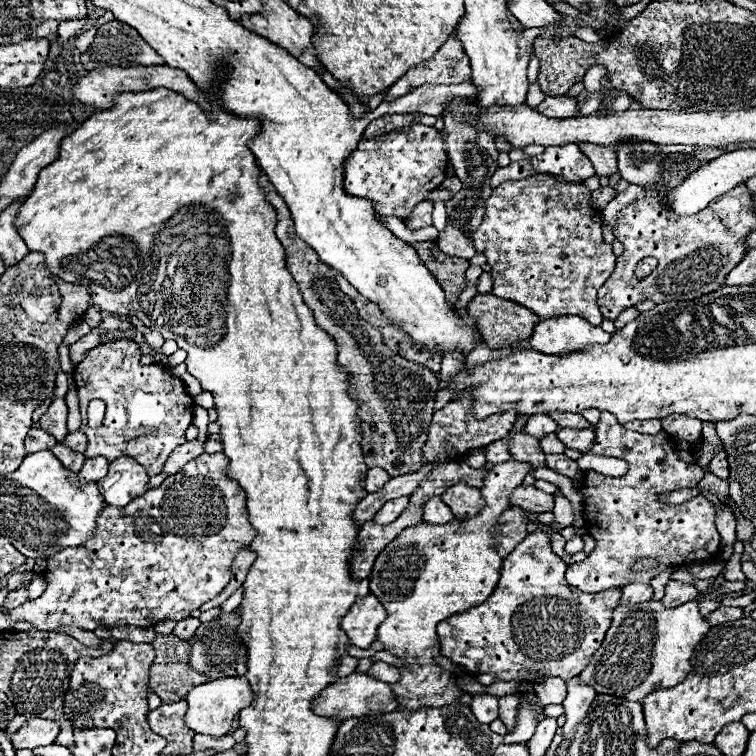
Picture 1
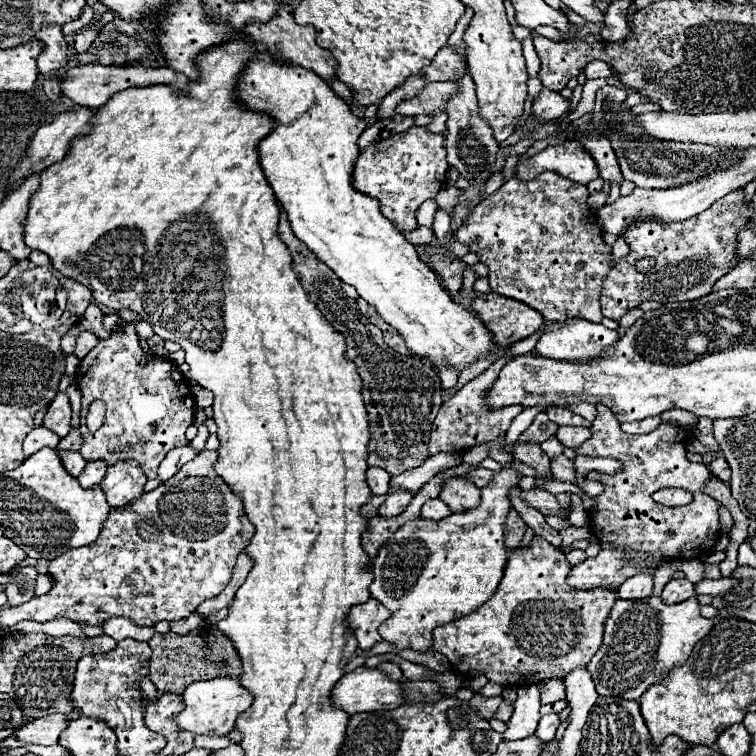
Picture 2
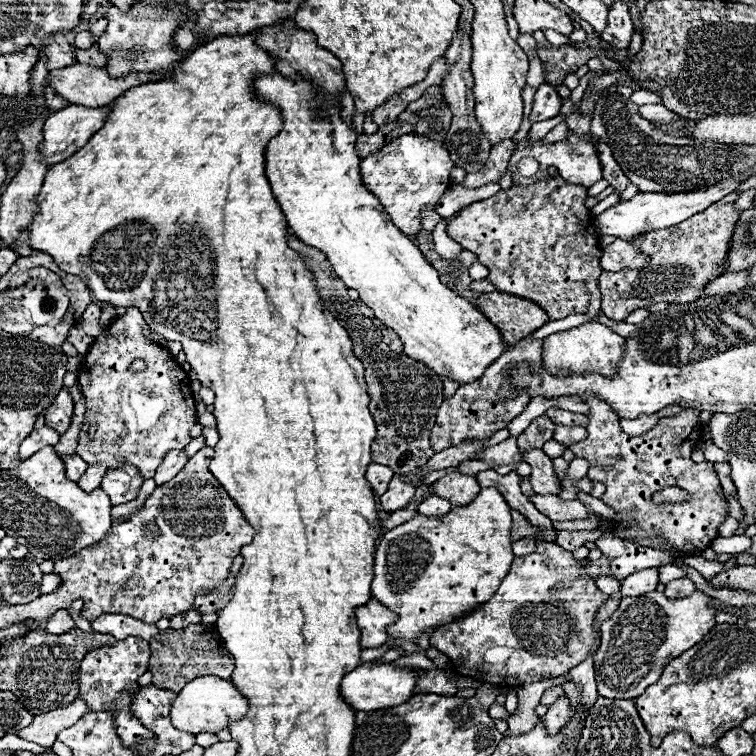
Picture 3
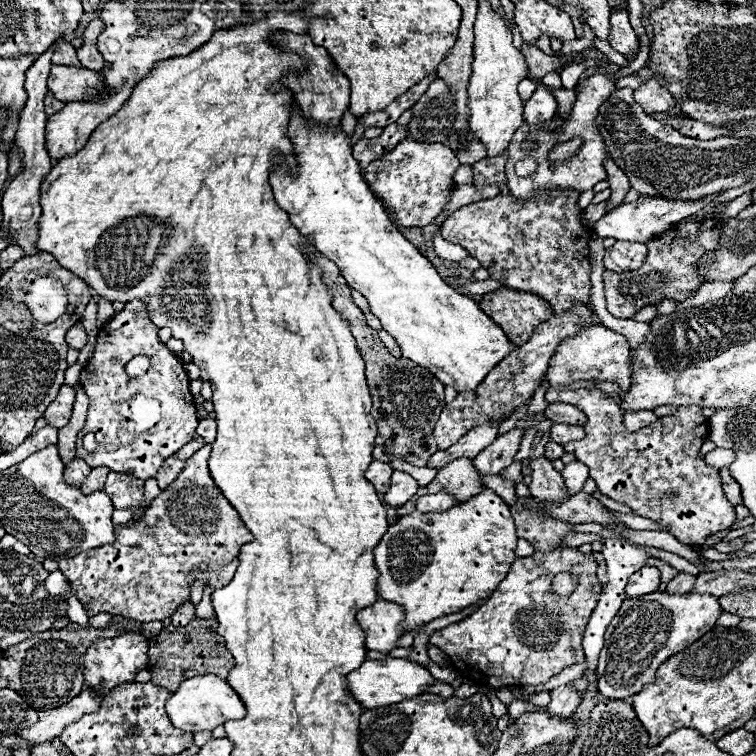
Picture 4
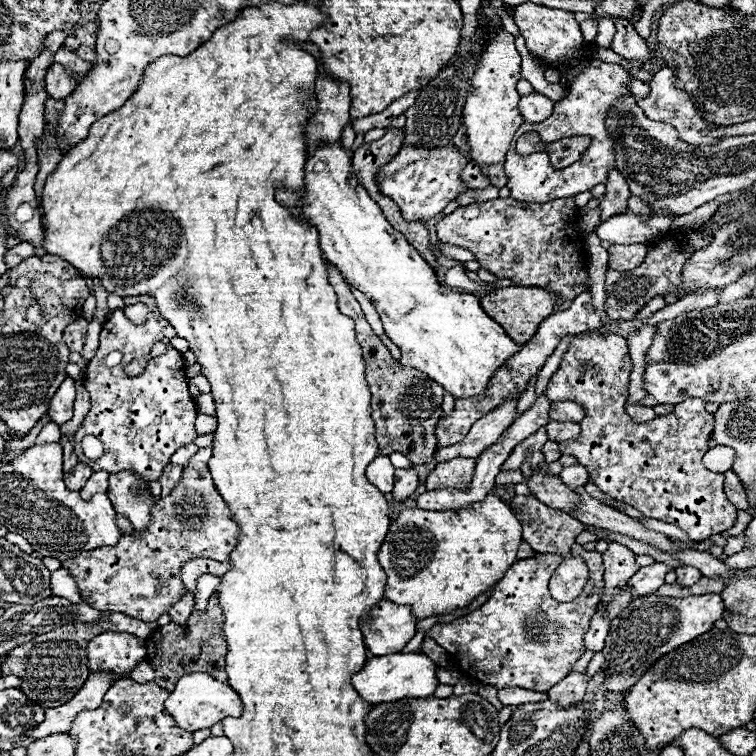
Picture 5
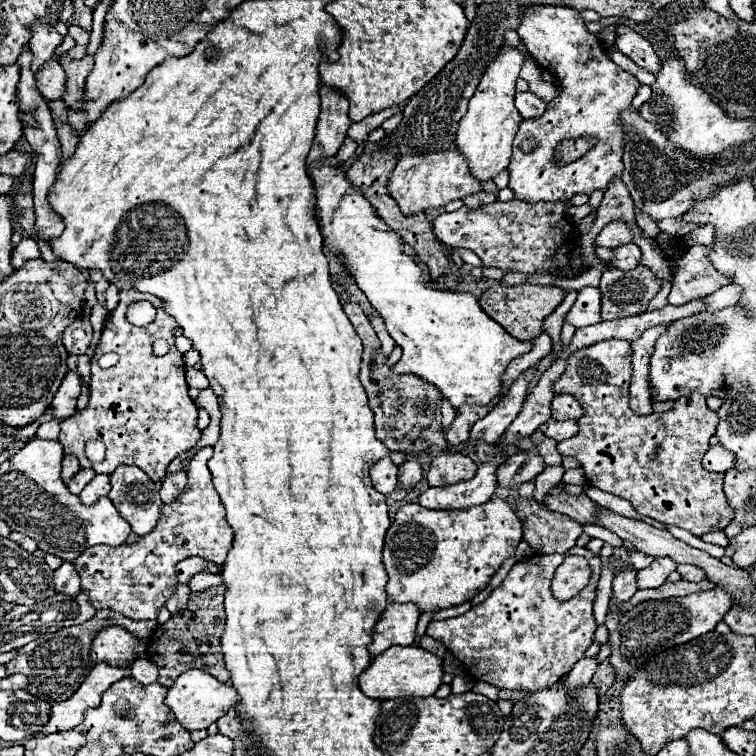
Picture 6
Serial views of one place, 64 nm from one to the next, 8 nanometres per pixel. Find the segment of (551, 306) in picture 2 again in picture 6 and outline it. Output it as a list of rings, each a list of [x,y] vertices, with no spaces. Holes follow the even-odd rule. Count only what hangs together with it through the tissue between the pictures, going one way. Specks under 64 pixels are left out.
[[[496,200],[482,208],[466,208],[444,212],[434,220],[436,238],[450,248],[468,248],[476,252],[484,268],[500,268],[504,274],[520,272],[524,276],[548,274],[554,278],[576,278],[570,268],[574,246],[578,248],[578,232],[568,220],[566,210],[570,202],[536,202],[526,204],[520,200]]]

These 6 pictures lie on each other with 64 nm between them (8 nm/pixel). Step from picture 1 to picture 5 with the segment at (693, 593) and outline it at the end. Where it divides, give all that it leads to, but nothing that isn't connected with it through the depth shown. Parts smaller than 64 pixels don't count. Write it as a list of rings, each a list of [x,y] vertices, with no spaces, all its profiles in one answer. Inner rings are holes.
[[[692,566],[676,568],[674,572],[676,572],[676,584],[682,586],[682,588],[688,588],[688,586],[696,584],[696,582],[700,580],[700,576],[702,576],[702,574],[700,574],[696,568],[692,568]]]

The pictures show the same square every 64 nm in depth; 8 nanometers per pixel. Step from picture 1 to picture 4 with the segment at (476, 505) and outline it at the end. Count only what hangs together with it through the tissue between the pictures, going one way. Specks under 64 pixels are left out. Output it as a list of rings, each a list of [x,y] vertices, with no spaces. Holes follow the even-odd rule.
[[[460,458],[440,468],[438,476],[428,484],[428,492],[438,494],[442,490],[452,494],[460,502],[466,502],[468,498],[476,496],[482,490],[480,478],[470,458]]]

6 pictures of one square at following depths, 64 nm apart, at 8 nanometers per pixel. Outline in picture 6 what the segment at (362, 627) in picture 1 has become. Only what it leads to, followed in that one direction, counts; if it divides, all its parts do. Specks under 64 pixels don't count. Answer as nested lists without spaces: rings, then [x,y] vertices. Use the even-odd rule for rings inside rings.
[[[388,602],[372,628],[372,642],[368,646],[370,654],[378,656],[392,646],[410,646],[416,636],[418,616],[420,612],[416,604]]]

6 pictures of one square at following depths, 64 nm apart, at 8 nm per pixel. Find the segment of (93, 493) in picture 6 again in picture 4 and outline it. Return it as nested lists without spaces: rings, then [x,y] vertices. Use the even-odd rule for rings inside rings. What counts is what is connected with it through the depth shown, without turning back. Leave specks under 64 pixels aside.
[[[106,466],[92,468],[90,474],[86,476],[86,480],[82,482],[80,490],[82,490],[84,494],[92,494],[92,492],[96,492],[96,490],[102,490],[102,486],[104,486],[104,478],[108,476],[108,472],[110,472],[110,470],[108,470]]]

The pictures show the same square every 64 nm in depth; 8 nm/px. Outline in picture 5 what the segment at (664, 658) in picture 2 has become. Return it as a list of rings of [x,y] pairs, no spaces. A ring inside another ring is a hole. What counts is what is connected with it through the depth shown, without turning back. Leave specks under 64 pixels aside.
[[[702,594],[686,598],[670,596],[640,596],[634,598],[626,610],[622,610],[610,624],[604,654],[604,682],[602,688],[614,694],[628,694],[630,688],[660,660],[664,654],[680,648],[682,644],[694,640],[696,636],[712,630],[714,622],[724,614],[724,604],[720,594]]]

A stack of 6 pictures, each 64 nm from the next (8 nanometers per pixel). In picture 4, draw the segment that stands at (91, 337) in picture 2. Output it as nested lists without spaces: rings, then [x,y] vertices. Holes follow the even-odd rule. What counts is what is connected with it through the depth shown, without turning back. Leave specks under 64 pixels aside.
[[[80,322],[66,332],[66,342],[68,342],[70,348],[76,348],[76,350],[82,350],[88,344],[88,336],[86,336],[86,332],[84,332]]]

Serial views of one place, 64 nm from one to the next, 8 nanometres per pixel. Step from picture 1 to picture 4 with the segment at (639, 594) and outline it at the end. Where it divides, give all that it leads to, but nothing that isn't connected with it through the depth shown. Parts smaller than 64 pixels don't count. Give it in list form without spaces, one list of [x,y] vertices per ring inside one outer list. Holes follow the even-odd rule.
[[[644,566],[644,570],[638,570],[636,574],[632,574],[632,578],[628,578],[626,596],[656,592],[658,586],[660,586],[660,570],[654,566]]]

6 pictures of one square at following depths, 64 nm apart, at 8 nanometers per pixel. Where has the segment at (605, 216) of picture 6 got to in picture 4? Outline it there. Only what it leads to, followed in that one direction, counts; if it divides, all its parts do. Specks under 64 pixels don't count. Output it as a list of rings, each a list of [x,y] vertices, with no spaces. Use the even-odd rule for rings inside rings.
[[[608,155],[606,162],[604,162],[604,168],[606,168],[606,174],[608,174],[608,182],[610,182],[610,204],[608,204],[608,210],[612,210],[616,204],[624,202],[624,194],[628,192],[630,184],[628,184],[628,176],[614,164],[614,160]]]

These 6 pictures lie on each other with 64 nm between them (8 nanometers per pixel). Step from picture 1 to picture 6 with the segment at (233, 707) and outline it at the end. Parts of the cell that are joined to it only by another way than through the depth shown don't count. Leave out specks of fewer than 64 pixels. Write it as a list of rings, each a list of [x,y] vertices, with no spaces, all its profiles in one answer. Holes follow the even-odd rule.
[[[186,670],[180,674],[174,682],[174,686],[166,694],[166,706],[174,712],[176,720],[186,728],[186,730],[204,730],[216,720],[220,720],[232,706],[240,702],[240,696],[236,690],[228,684],[218,682],[214,676],[206,674],[204,670]]]

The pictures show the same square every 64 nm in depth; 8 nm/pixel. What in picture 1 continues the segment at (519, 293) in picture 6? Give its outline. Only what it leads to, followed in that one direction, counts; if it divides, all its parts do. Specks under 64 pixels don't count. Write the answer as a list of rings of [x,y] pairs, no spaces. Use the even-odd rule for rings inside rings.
[[[478,294],[478,296],[474,296],[468,302],[466,312],[468,312],[470,320],[474,322],[478,334],[484,336],[486,346],[488,348],[496,348],[496,350],[528,340],[532,336],[532,330],[534,330],[536,322],[540,320],[528,308],[524,308],[524,306],[520,306],[516,302],[510,302],[510,300],[502,300],[502,298],[494,296],[494,294]]]

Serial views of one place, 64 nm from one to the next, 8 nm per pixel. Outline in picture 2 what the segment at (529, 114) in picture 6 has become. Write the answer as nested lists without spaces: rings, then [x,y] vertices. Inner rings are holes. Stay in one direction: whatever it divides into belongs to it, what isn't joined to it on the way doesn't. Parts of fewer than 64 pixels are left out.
[[[542,90],[540,96],[534,100],[532,106],[532,114],[536,114],[536,118],[566,118],[570,114],[570,100],[560,96],[558,92],[552,90]]]

